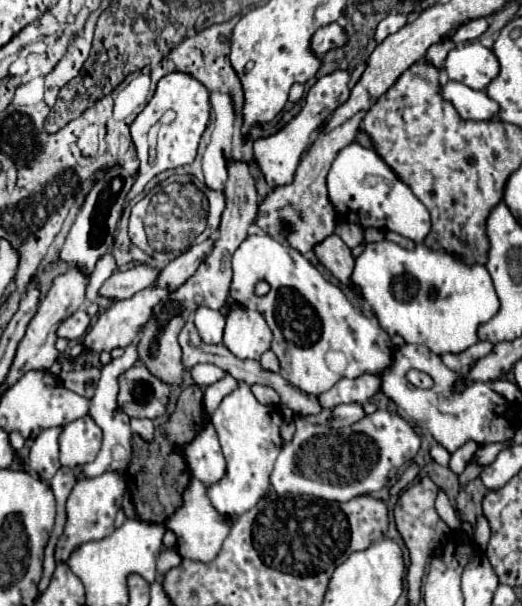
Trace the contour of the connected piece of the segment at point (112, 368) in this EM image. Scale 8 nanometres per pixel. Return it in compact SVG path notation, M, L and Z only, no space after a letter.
M129 345L129 347L125 347L125 353L121 357L113 359L111 363L103 365L103 369L101 369L101 379L97 383L93 399L89 401L89 415L93 417L93 421L103 431L103 445L101 445L101 451L95 457L95 461L87 463L83 467L85 477L97 477L97 475L101 475L105 471L127 469L127 465L129 465L129 459L131 459L131 429L129 429L129 417L119 411L117 393L119 393L119 377L121 377L121 373L125 373L125 369L131 369L135 365L135 361L137 361L137 349L135 349L135 345Z

